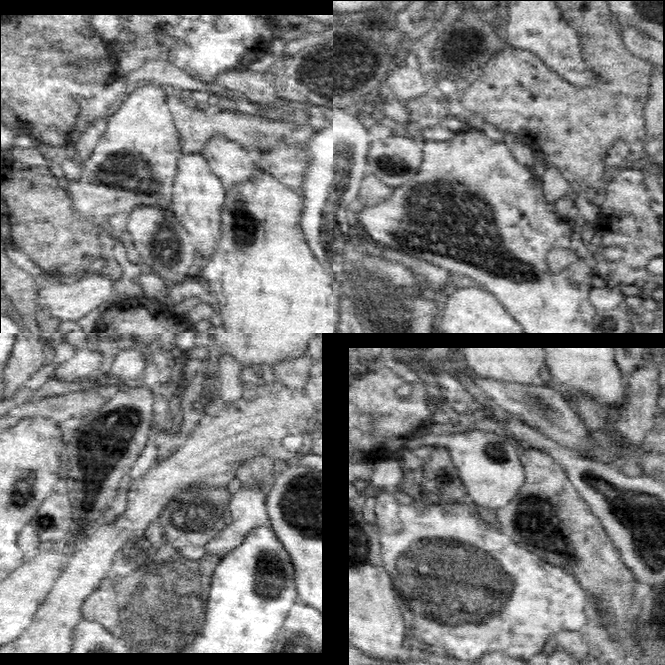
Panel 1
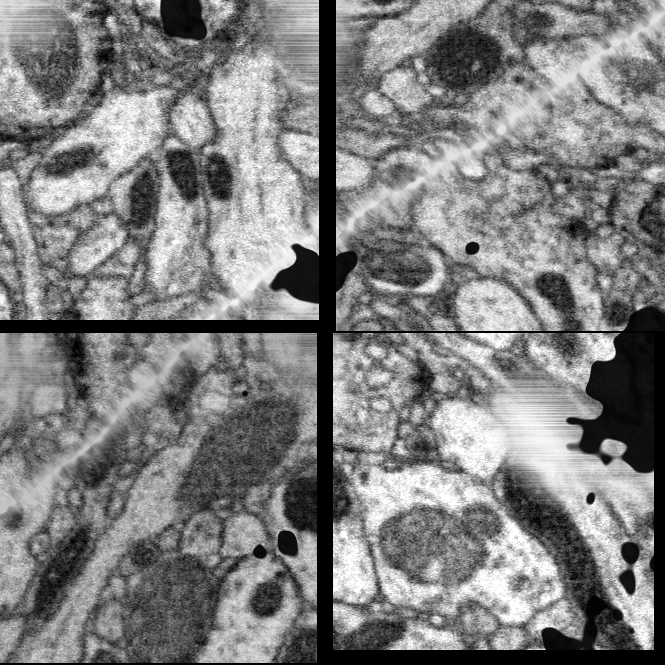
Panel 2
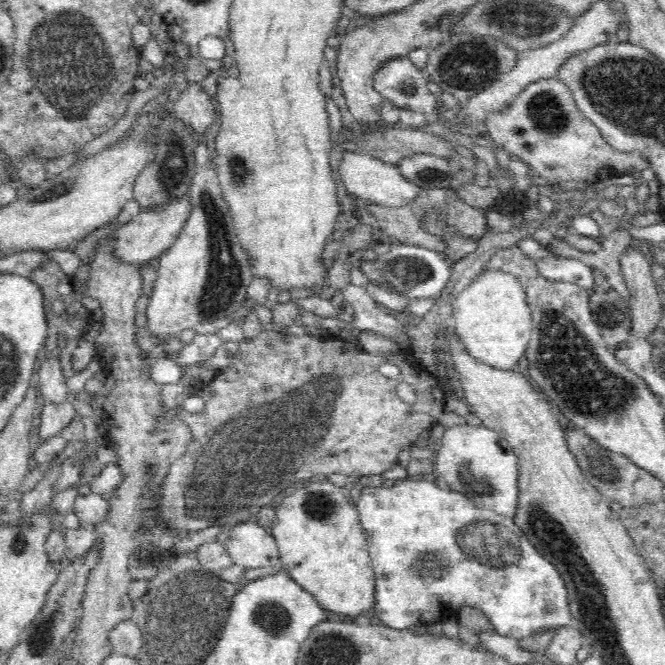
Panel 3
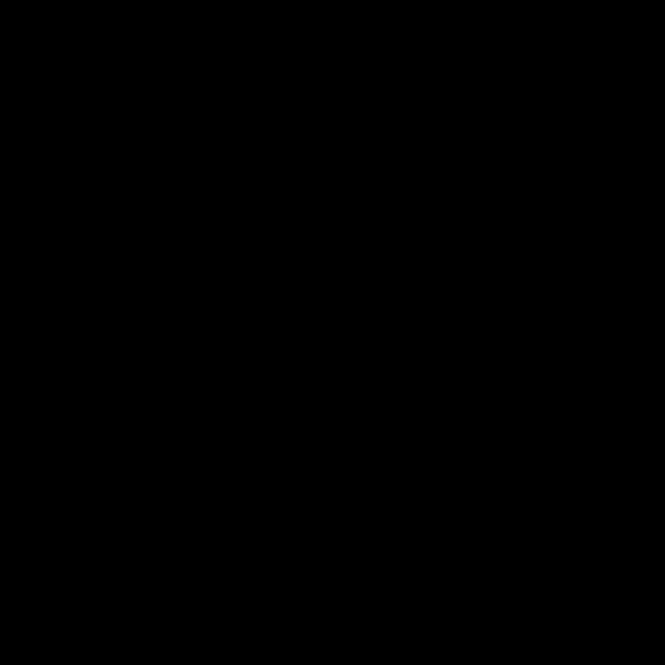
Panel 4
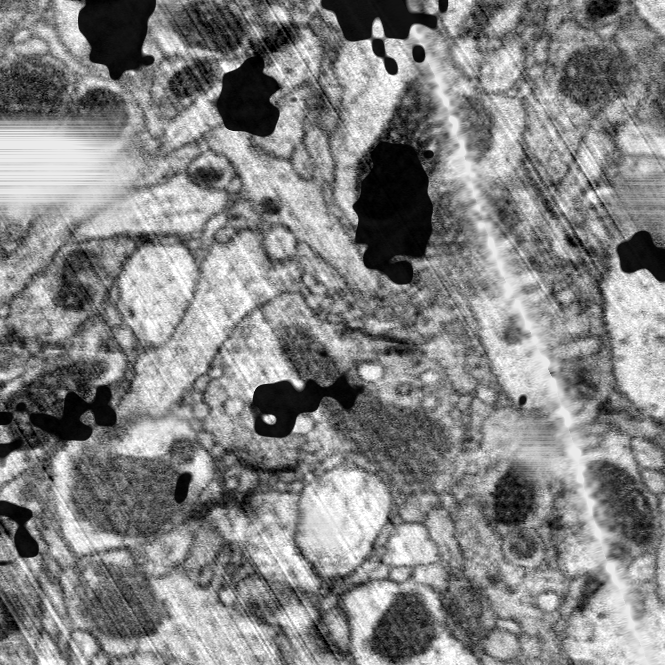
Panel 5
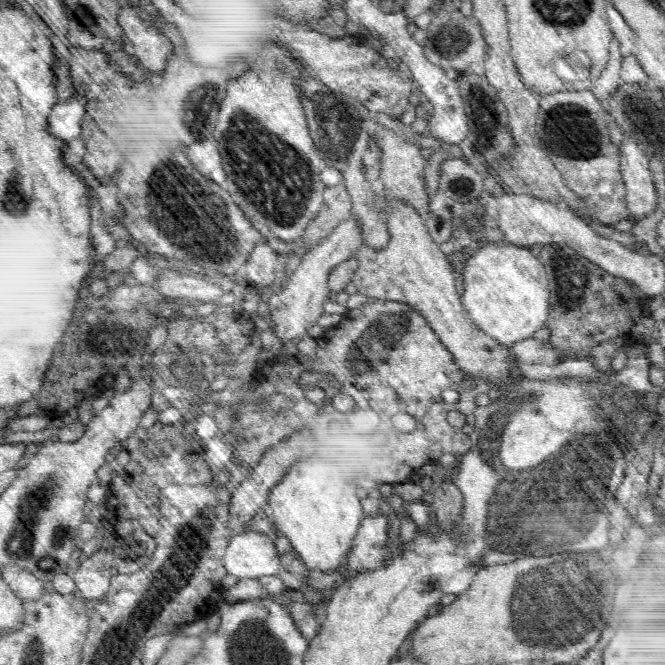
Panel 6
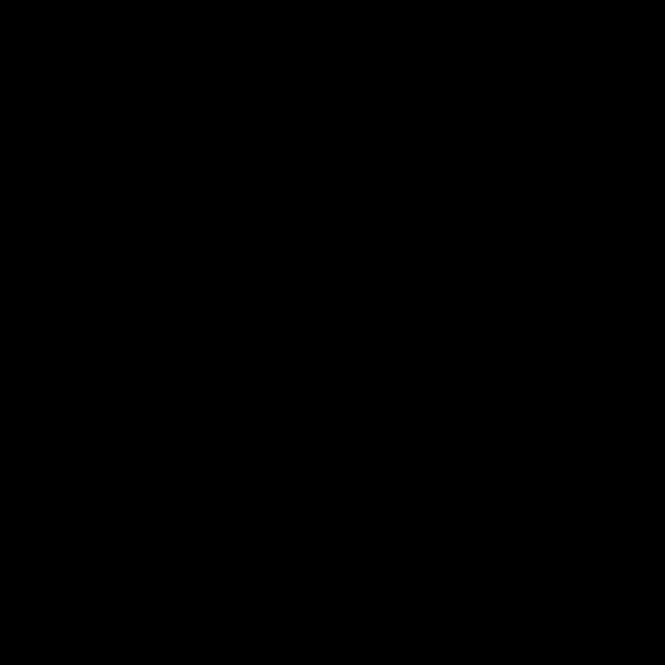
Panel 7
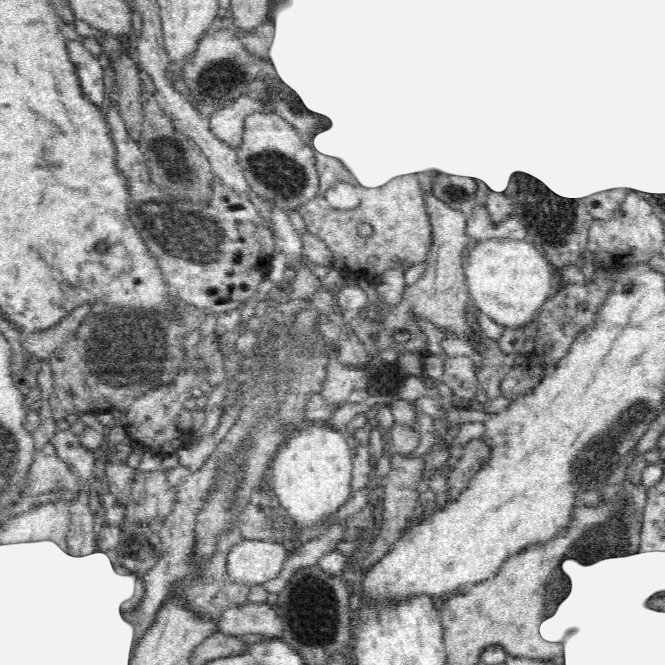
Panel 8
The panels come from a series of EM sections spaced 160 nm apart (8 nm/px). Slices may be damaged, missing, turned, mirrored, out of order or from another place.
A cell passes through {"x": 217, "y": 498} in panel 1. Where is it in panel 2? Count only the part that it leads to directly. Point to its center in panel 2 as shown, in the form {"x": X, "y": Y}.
{"x": 202, "y": 535}

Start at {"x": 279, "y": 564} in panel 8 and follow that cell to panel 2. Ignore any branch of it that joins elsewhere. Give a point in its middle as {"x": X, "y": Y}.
{"x": 243, "y": 532}

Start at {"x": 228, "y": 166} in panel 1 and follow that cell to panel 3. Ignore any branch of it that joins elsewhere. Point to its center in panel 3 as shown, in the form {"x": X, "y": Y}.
{"x": 195, "y": 107}

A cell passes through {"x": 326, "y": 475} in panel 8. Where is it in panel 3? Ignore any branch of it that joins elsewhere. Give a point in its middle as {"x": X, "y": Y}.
{"x": 318, "y": 530}

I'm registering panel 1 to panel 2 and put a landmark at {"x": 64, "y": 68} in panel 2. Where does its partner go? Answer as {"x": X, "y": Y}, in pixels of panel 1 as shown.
{"x": 85, "y": 91}

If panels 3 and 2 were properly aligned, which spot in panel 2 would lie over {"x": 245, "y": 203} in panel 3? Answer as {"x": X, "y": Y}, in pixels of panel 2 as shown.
{"x": 224, "y": 195}

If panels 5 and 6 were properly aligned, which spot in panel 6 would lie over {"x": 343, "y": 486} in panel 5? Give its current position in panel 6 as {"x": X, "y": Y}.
{"x": 318, "y": 494}

